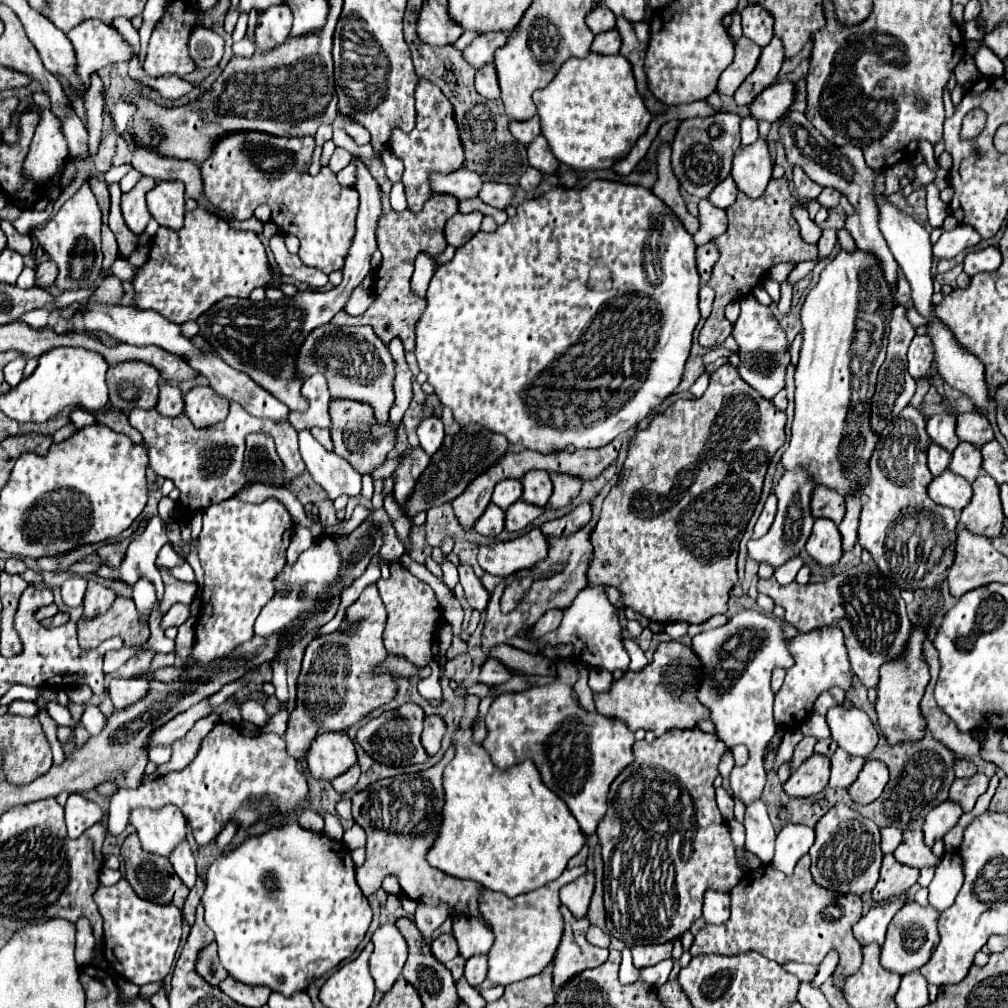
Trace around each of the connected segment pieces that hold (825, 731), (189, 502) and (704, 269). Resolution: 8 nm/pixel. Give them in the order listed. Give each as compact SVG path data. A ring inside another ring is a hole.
M812 713L810 717L806 717L800 725L800 731L804 737L806 735L812 735L816 739L830 737L830 729L826 727L826 719L824 719L824 715L818 715L818 713Z
M232 403L230 413L224 421L196 429L194 423L188 419L186 413L180 413L178 417L164 417L156 409L154 411L142 411L134 409L128 415L128 421L134 429L138 429L148 445L150 455L150 467L158 477L170 479L176 489L180 489L178 505L182 509L178 521L190 521L194 513L206 511L214 503L222 503L226 499L236 497L242 489L250 487L252 483L246 479L244 473L244 439L252 431L264 431L270 433L276 443L276 453L284 467L292 471L292 479L286 479L282 485L290 485L296 477L304 473L304 463L298 453L298 433L294 427L290 427L288 421L270 421L270 419L258 419L244 411L240 403Z
M710 241L708 247L696 249L696 269L698 269L702 283L706 283L710 279L710 273L712 273L712 267L716 261L718 261L718 251L714 247L714 241Z

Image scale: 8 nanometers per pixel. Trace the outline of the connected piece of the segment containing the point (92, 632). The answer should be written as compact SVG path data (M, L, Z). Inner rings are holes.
M118 595L112 607L92 619L78 619L78 643L82 649L94 649L110 637L120 637L124 645L142 645L150 637L148 625L142 621L134 601Z

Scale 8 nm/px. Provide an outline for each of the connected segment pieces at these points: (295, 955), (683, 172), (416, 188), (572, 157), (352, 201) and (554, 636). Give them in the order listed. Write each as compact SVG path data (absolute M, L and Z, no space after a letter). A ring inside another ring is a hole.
M288 821L282 827L272 827L262 835L246 839L236 849L228 851L228 853L222 853L208 867L206 891L204 891L204 897L202 897L202 903L204 903L204 909L206 909L206 925L214 931L220 961L226 967L226 971L230 975L234 975L234 979L238 979L246 985L264 985L264 987L270 987L272 991L278 991L282 995L292 995L296 991L306 991L306 987L314 979L322 977L330 969L336 969L344 959L348 959L356 951L356 947L360 945L360 941L364 939L364 935L370 927L372 909L368 905L368 899L362 895L362 891L358 891L358 883L354 879L354 863L352 863L352 857L350 857L350 849L344 847L344 845L338 845L338 843L340 841L334 841L324 833L314 833L314 831L308 831L308 829L300 827L296 821Z
M716 113L710 117L686 119L680 123L672 141L672 171L680 181L680 187L698 199L706 199L712 189L730 175L734 153L740 145L734 145L740 137L740 117L736 113Z
M420 79L416 87L416 127L414 131L410 133L394 131L392 133L390 149L404 163L402 183L406 189L408 209L414 213L418 213L422 205L430 199L430 189L428 189L430 171L450 173L450 171L460 169L464 163L464 151L458 139L458 129L456 129L452 113L454 111L450 107L450 101L442 95L442 91L438 91L438 87Z
M590 53L586 59L568 59L544 89L534 91L532 99L552 155L578 171L610 169L630 153L652 119L636 91L632 67L622 55Z
M252 131L246 135L228 135L226 139L218 141L214 155L206 159L206 163L200 163L202 177L204 177L204 193L230 219L238 219L238 221L252 217L254 209L260 203L268 203L272 209L272 221L278 225L278 229L282 233L292 233L300 239L298 255L306 265L318 267L326 273L342 271L346 253L354 237L358 191L338 185L336 175L330 173L328 169L324 169L324 173L318 173L316 177L308 173L300 173L302 167L308 169L312 151L314 151L312 137L274 137L274 135L262 135Z
M588 585L584 587L574 601L566 607L560 627L544 637L538 639L538 651L542 653L546 647L556 647L556 645L572 645L572 661L580 661L590 667L602 667L608 671L620 669L626 671L630 657L622 645L622 627L618 623L618 611L610 605L606 587L604 585Z

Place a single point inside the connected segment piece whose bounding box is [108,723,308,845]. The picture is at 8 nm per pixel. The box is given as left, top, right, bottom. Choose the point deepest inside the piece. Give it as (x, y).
(248, 778)

